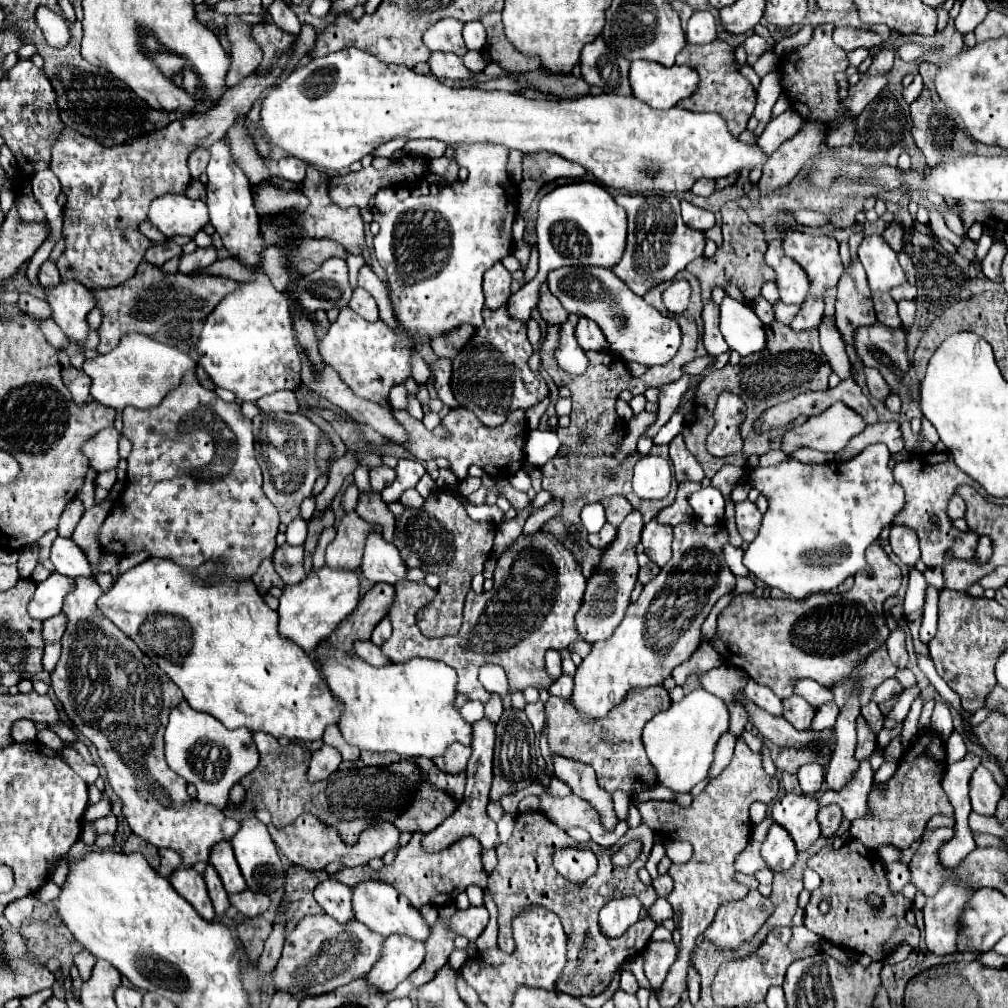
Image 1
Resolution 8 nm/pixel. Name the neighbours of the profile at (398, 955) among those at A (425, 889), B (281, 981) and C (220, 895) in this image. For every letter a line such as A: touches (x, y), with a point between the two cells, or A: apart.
A: apart
B: touches (378, 958)
C: apart

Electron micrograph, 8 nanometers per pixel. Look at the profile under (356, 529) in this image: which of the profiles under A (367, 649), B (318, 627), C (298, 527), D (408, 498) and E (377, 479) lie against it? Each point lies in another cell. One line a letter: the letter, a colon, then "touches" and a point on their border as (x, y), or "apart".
A: apart
B: touches (339, 567)
C: apart
D: apart
E: apart

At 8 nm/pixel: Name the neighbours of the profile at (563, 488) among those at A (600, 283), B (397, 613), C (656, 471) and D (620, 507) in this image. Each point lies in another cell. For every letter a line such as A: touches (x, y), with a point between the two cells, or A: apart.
A: touches (678, 348)
B: touches (568, 549)
C: touches (635, 493)
D: touches (619, 495)

